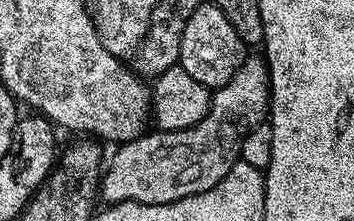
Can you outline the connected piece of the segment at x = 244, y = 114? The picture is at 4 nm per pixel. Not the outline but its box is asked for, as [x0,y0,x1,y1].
[98,56,269,205]

